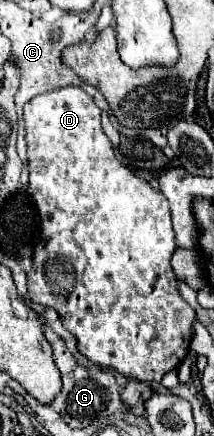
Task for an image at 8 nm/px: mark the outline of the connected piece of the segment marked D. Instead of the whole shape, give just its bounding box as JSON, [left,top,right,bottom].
[23,87,197,385]

